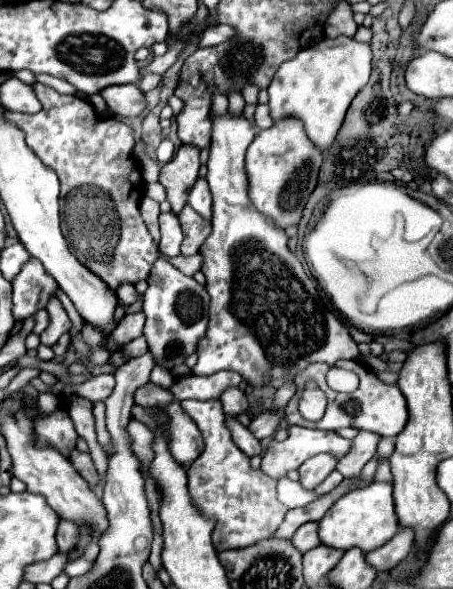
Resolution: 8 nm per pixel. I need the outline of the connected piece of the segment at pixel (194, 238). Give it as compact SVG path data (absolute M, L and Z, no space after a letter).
M185 204L185 208L177 214L177 218L179 218L183 234L185 234L185 240L181 244L181 254L193 256L199 252L199 246L209 236L211 222L205 220L201 214L197 214L189 204Z

